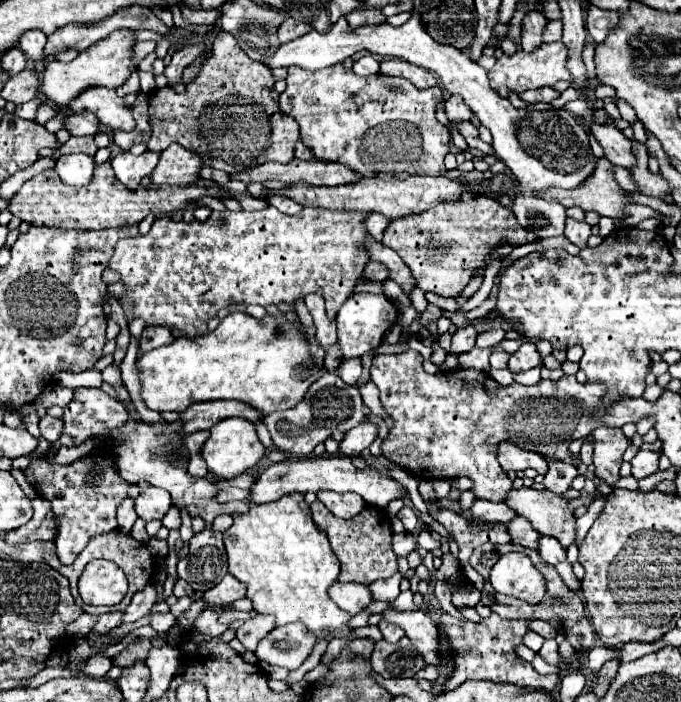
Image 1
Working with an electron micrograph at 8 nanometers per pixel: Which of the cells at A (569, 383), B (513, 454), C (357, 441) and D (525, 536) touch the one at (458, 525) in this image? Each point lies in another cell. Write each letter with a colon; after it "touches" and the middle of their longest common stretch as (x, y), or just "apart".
A: touches (427, 480)
B: apart
C: apart
D: touches (508, 533)

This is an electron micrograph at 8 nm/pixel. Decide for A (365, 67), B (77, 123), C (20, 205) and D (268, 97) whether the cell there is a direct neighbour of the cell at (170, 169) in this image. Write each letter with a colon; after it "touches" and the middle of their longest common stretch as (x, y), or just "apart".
A: apart
B: apart
C: touches (172, 184)
D: touches (184, 147)

